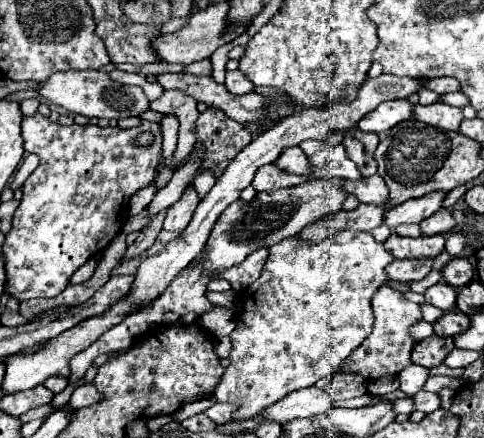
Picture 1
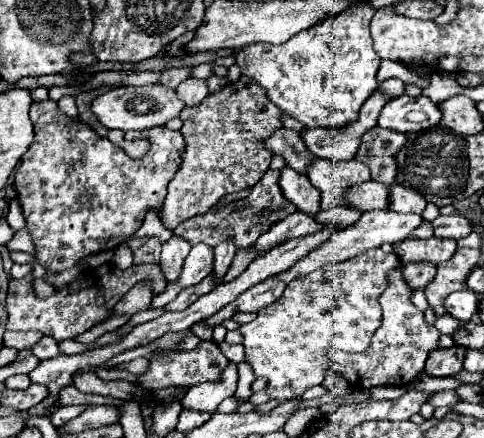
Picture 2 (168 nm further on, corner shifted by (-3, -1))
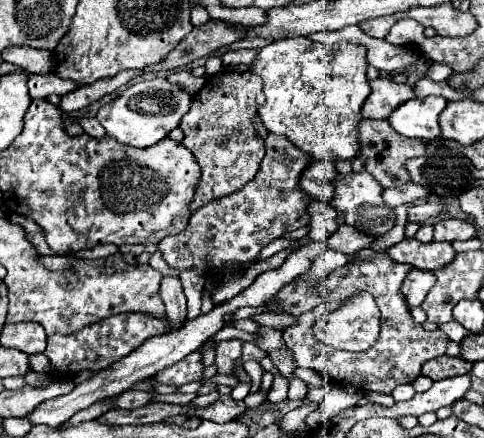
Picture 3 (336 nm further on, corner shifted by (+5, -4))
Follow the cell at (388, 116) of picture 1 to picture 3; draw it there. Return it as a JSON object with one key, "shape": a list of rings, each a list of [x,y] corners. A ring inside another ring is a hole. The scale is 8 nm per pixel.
{"shape":[[[440,96],[410,98],[388,116],[388,122],[398,134],[406,138],[432,140],[440,136],[438,114],[444,110],[444,106],[446,100]]]}

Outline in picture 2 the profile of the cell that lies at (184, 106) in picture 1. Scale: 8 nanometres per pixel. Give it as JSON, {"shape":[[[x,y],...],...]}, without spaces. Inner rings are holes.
{"shape":[[[188,77],[176,87],[176,93],[186,103],[186,107],[192,107],[192,105],[198,105],[208,95],[208,85],[204,79]]]}

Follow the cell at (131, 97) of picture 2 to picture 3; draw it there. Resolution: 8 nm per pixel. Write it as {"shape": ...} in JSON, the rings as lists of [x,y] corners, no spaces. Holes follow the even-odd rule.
{"shape":[[[154,78],[132,84],[128,90],[124,90],[122,96],[104,104],[98,110],[96,120],[106,128],[106,134],[110,138],[122,144],[146,148],[166,138],[168,130],[180,124],[180,118],[188,112],[188,106],[190,106],[190,96],[184,90],[172,86],[166,78]]]}

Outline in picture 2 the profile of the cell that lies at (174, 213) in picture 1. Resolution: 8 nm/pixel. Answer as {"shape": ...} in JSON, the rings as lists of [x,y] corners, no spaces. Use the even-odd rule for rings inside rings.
{"shape":[[[172,237],[168,243],[164,243],[162,255],[160,255],[160,267],[162,267],[162,273],[166,275],[170,285],[174,285],[178,281],[184,259],[188,257],[188,253],[190,253],[190,243],[184,239]]]}

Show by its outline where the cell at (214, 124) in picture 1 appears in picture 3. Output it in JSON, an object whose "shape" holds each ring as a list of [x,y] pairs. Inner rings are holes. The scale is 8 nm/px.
{"shape":[[[224,70],[210,76],[200,94],[192,98],[190,110],[180,122],[180,130],[184,132],[182,144],[192,154],[198,154],[198,164],[202,170],[200,182],[194,190],[194,200],[188,206],[190,212],[196,212],[208,202],[234,194],[244,186],[244,182],[254,178],[264,158],[264,138],[268,136],[268,130],[258,116],[258,108],[262,104],[264,92],[260,78],[252,72],[234,70]]]}

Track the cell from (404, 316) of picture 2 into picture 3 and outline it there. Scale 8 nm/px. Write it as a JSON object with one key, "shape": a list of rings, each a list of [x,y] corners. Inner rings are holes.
{"shape":[[[376,252],[372,258],[368,260],[356,260],[350,262],[338,270],[334,270],[330,276],[326,276],[316,288],[314,294],[324,294],[324,302],[304,314],[300,314],[296,318],[296,324],[284,330],[284,342],[288,346],[288,350],[294,354],[294,364],[300,368],[310,368],[316,370],[324,376],[328,376],[330,380],[338,382],[338,384],[346,384],[346,386],[354,386],[362,392],[384,392],[390,394],[396,386],[400,384],[408,384],[414,382],[420,376],[420,368],[426,360],[432,360],[436,356],[442,356],[446,352],[446,334],[440,330],[432,330],[426,332],[420,324],[416,324],[410,316],[406,298],[400,292],[402,280],[408,274],[410,266],[392,262],[388,258],[388,254],[384,252]],[[366,290],[376,298],[376,304],[380,308],[380,336],[376,340],[376,344],[372,348],[368,348],[366,352],[360,354],[348,354],[342,350],[336,350],[332,346],[324,346],[322,342],[316,342],[316,338],[312,338],[310,326],[312,322],[322,316],[332,312],[342,296],[350,296],[354,292]]]}

